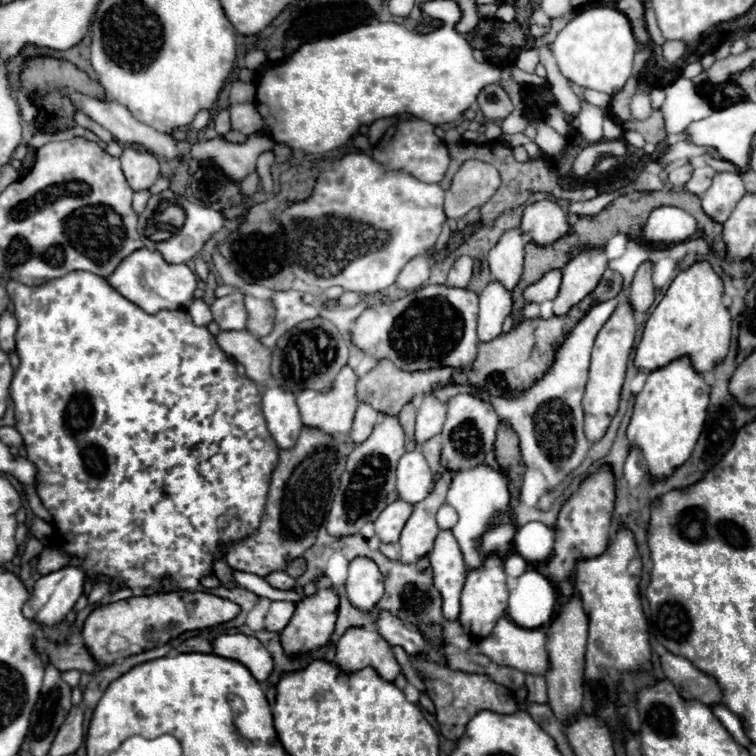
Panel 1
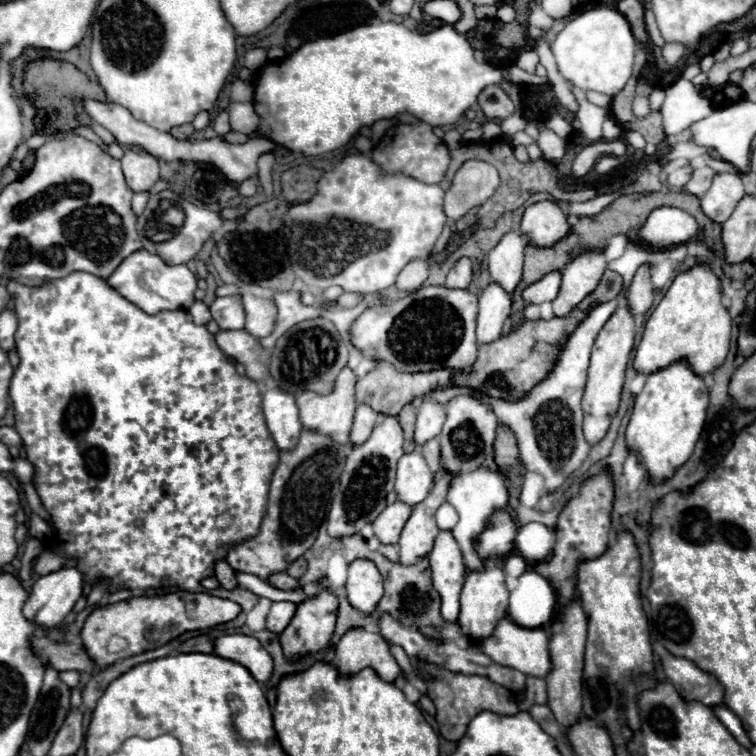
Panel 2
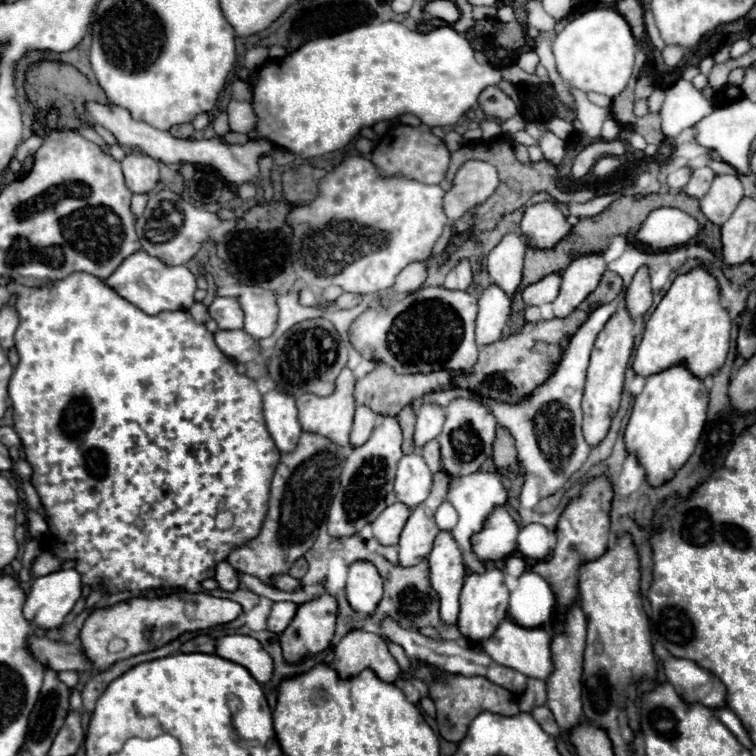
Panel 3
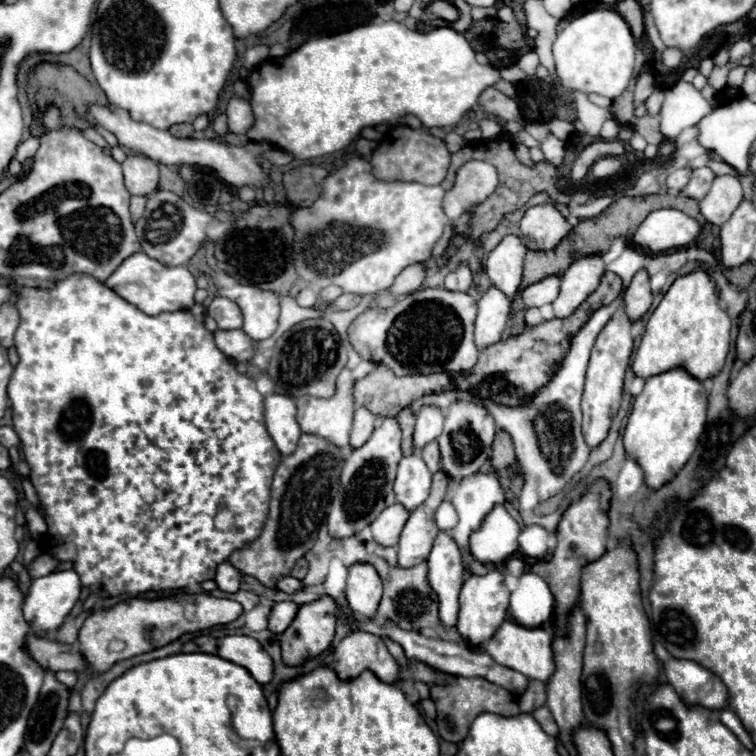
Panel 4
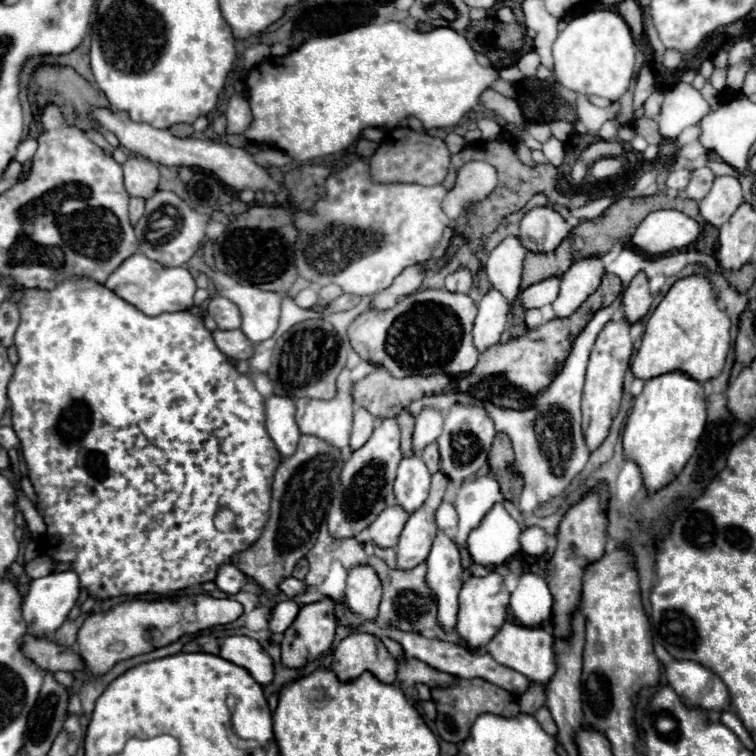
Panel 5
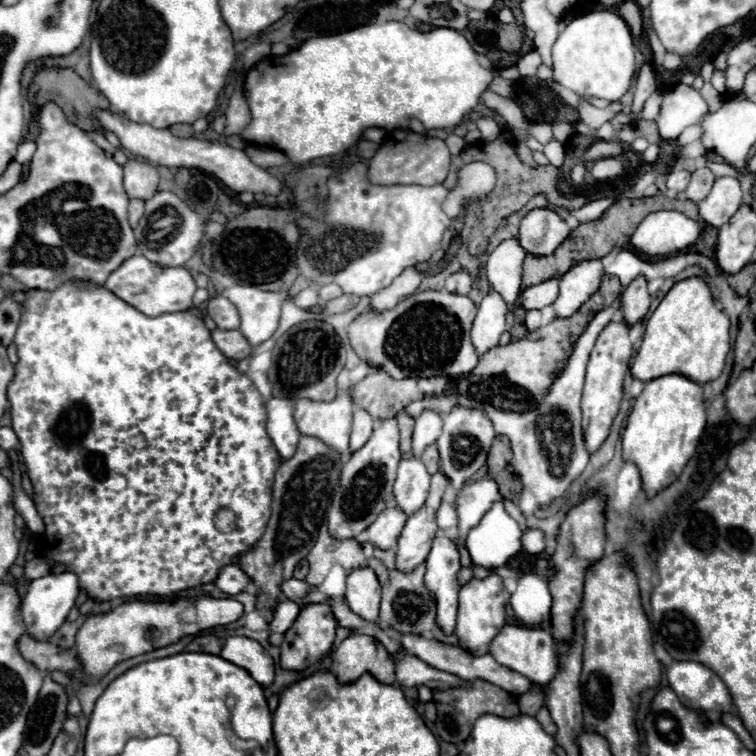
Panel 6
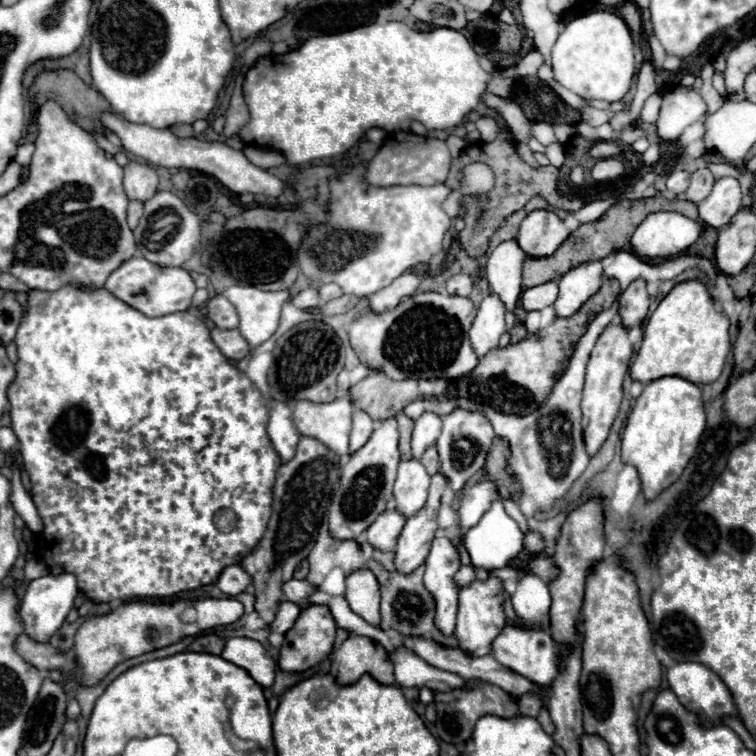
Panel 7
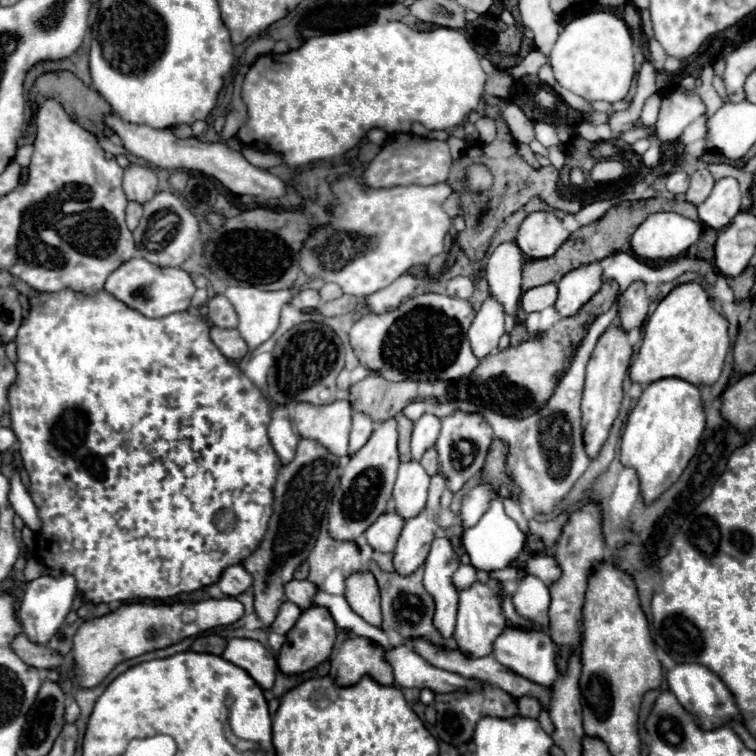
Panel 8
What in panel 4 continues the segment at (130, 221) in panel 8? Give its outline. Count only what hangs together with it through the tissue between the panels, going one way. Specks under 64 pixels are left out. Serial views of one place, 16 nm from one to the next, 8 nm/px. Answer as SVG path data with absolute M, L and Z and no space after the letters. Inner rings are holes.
M132 196L132 202L130 202L130 212L132 212L132 218L138 220L144 212L144 206L146 206L146 196Z

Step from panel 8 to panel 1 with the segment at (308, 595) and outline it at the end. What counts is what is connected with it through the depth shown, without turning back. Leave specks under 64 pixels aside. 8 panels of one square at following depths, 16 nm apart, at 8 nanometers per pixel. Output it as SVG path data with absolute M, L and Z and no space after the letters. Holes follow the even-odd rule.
M276 570L276 572L270 572L266 578L264 578L272 588L278 588L278 590L290 590L294 588L294 578L290 578L286 572L282 570Z

